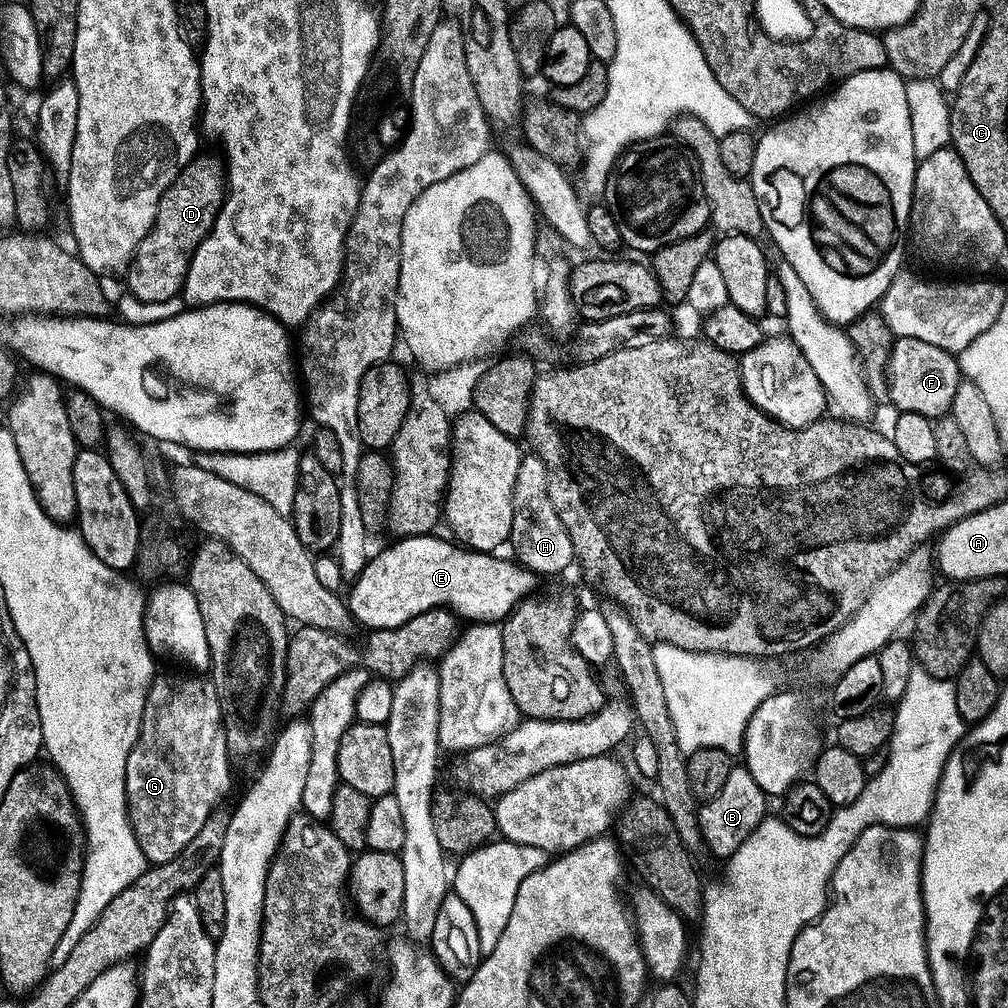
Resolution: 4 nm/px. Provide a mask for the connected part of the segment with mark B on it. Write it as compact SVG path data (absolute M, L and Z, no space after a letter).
M733 767L726 786L718 798L707 801L700 809L700 829L704 835L705 849L716 856L732 857L742 845L751 838L762 821L769 819L768 803L770 797L765 793L748 767Z

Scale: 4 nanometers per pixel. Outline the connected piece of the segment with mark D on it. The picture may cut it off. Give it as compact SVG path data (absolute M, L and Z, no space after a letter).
M203 158L193 160L172 183L170 190L166 190L158 206L158 218L126 272L128 288L134 299L144 303L141 305L169 305L175 296L177 299L181 295L182 288L179 283L168 284L168 272L176 282L182 282L188 277L192 256L214 230L225 195L225 169L221 165L219 168L214 161Z

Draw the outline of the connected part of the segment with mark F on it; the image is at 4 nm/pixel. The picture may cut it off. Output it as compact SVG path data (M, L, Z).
M914 338L897 339L892 345L887 380L890 404L897 408L897 413L918 414L935 422L953 411L962 381L962 369L953 353L932 346L930 342L918 342Z

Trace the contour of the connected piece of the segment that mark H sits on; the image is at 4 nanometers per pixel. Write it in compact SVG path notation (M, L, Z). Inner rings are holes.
M528 454L520 461L520 474L514 500L514 530L510 548L516 551L520 567L527 568L537 578L560 576L571 564L577 563L577 541L570 538L558 510L554 506L552 490L554 476L546 462L535 454Z

